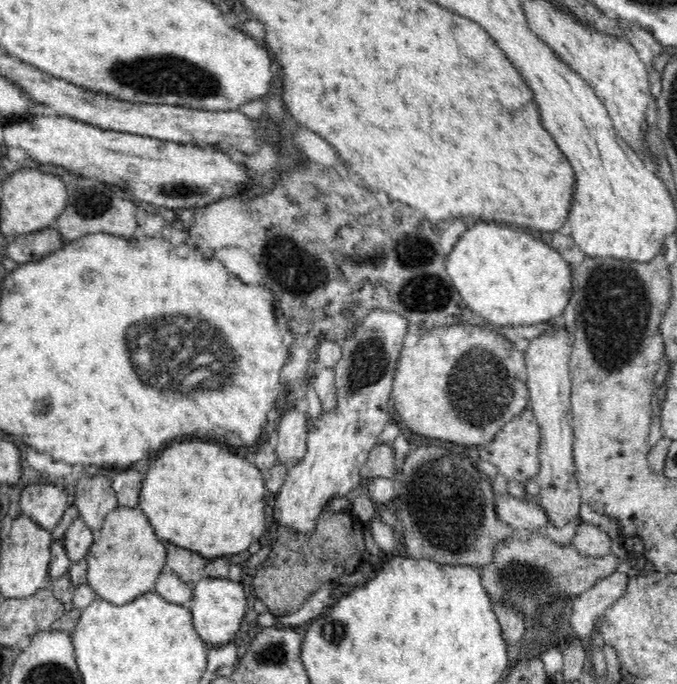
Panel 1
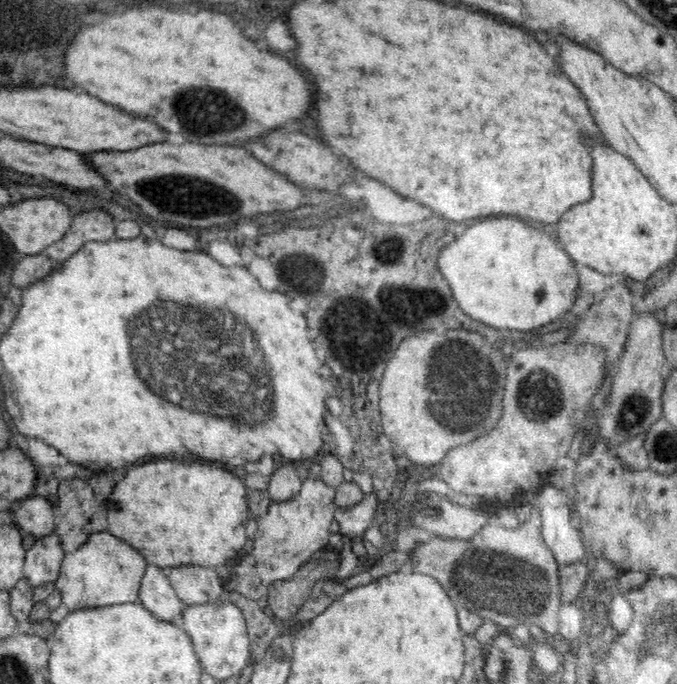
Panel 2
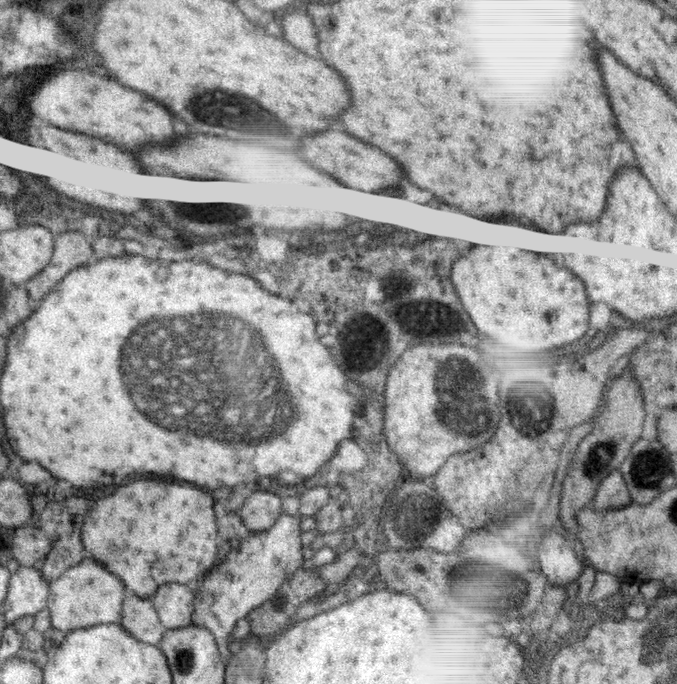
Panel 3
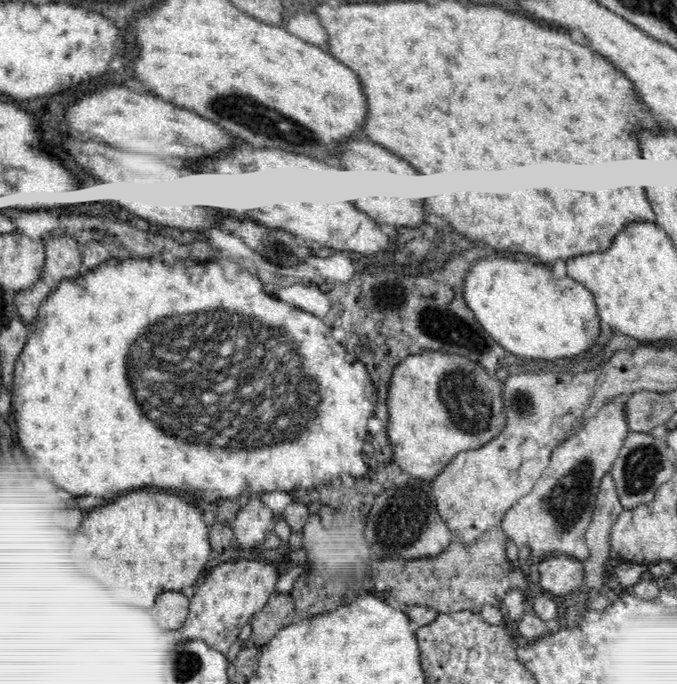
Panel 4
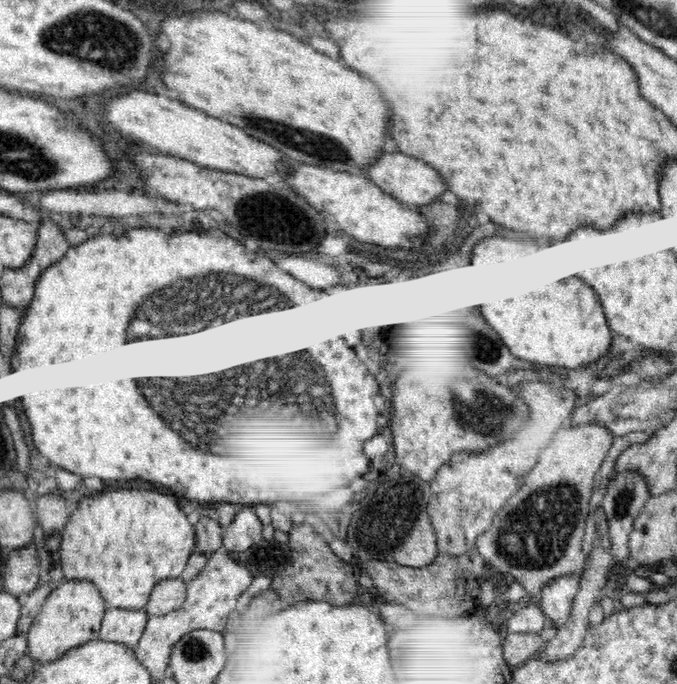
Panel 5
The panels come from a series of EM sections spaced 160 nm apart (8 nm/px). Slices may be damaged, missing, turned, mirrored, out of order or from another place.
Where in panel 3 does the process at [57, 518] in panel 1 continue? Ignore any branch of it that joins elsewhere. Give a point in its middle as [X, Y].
[30, 548]

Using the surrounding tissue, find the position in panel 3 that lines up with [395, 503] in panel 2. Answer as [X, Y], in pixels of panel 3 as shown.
[397, 511]

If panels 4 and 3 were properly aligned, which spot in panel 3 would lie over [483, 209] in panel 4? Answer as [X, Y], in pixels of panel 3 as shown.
[484, 187]

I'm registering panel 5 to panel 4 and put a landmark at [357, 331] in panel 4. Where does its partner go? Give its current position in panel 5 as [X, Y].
[360, 335]

